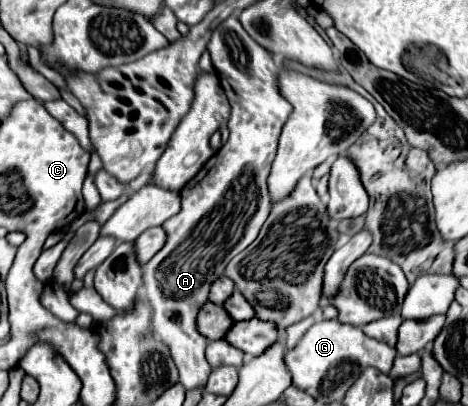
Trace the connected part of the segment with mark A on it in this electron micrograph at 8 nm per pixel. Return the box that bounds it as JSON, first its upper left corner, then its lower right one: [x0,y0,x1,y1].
[143,17,293,389]

